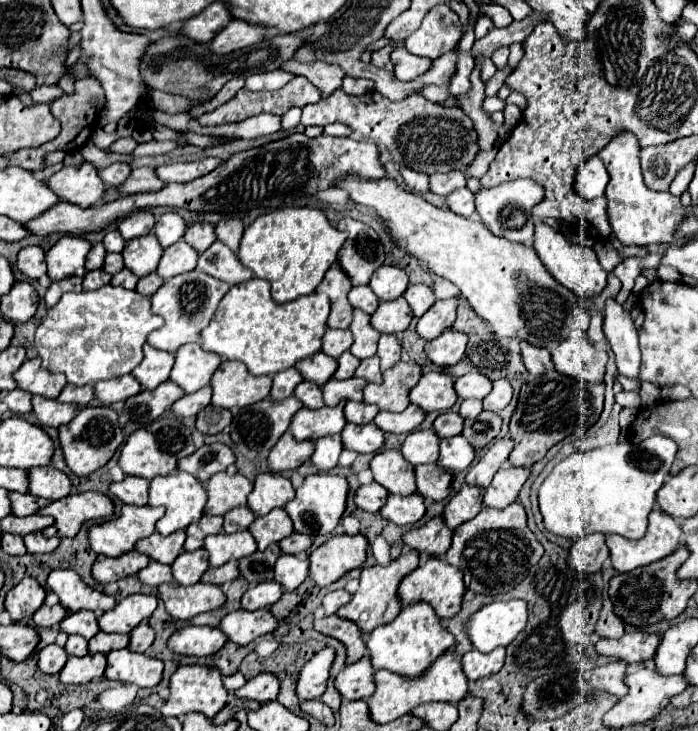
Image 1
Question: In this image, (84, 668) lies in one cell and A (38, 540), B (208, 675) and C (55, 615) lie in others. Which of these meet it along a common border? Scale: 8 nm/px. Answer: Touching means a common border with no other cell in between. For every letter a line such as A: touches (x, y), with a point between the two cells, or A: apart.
A: apart
B: apart
C: apart

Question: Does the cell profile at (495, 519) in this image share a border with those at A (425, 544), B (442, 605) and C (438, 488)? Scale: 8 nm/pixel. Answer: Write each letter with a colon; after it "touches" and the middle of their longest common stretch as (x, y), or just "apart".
A: touches (450, 544)
B: touches (457, 568)
C: apart

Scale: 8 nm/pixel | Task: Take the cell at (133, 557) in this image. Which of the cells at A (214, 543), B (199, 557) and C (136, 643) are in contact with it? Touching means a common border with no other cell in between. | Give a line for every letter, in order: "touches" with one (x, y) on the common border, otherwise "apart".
A: apart
B: apart
C: apart

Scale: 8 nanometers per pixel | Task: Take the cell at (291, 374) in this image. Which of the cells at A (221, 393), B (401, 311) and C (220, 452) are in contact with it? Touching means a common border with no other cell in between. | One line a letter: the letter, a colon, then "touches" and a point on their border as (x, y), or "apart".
A: touches (270, 386)
B: apart
C: apart

